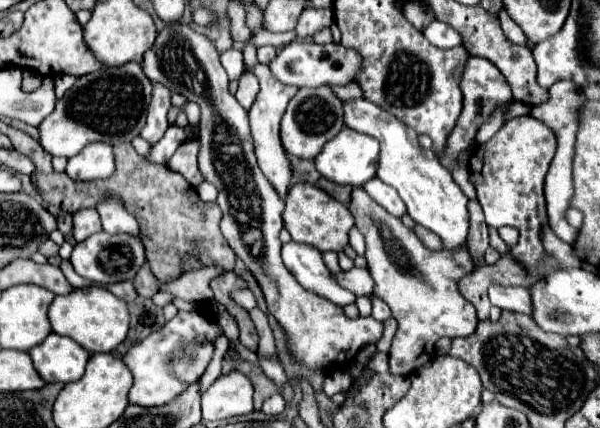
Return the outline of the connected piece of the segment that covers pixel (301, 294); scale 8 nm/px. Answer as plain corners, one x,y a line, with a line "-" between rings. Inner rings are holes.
166,23
154,45
146,51
142,67
152,83
162,83
170,91
180,93
188,101
200,105
202,119
198,127
202,147
198,163
204,179
218,189
218,205
224,213
220,231
234,249
236,257
244,261
246,269
258,281
268,313
284,329
290,357
296,363
326,375
334,369
346,367
346,363
352,361
364,345
376,343
382,337
384,325
374,317
346,317
342,307
304,289
284,267
280,257
282,243
278,239
282,229
284,201
274,193
274,187
266,181
256,163
248,127
248,111
242,109
238,115
238,101
228,93
228,77
214,43
186,23

